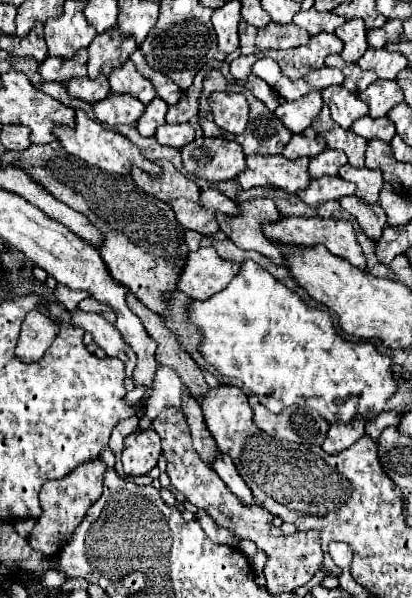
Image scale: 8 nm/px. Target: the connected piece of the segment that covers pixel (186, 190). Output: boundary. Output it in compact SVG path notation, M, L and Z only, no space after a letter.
M158 161L158 165L162 167L160 175L148 175L142 169L132 169L130 175L134 179L134 183L140 185L140 189L146 189L146 193L170 203L172 199L178 197L186 197L190 201L198 201L200 199L200 187L190 181L188 177L184 177L180 171L174 169L174 165L170 161Z

